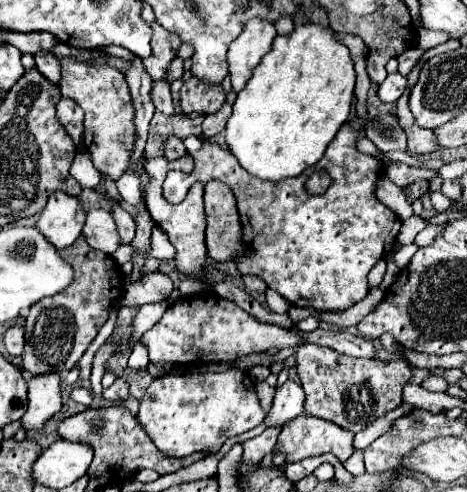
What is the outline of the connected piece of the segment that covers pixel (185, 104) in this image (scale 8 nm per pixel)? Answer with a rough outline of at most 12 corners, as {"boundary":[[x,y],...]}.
{"boundary":[[196,77],[180,89],[182,113],[216,113],[222,87],[204,89]]}

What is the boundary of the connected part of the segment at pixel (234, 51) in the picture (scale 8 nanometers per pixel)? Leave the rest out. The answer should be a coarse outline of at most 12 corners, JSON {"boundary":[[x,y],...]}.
{"boundary":[[254,17],[232,41],[228,67],[236,93],[272,51],[274,23]]}

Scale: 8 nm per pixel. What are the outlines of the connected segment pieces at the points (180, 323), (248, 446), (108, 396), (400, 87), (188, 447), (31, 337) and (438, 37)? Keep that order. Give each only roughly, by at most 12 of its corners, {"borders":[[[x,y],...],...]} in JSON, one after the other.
{"borders":[[[216,293],[142,335],[150,361],[220,363],[302,345]],[[280,427],[242,443],[246,463],[262,461],[274,449]],[[116,379],[104,389],[102,397],[120,405],[128,399],[128,383]],[[392,73],[378,89],[382,103],[396,103],[406,77]],[[154,379],[138,423],[168,457],[216,453],[264,421],[254,379]],[[84,237],[59,251],[76,271],[32,305],[28,375],[76,367],[124,289]],[[418,29],[416,47],[422,51],[448,41],[444,31]]]}

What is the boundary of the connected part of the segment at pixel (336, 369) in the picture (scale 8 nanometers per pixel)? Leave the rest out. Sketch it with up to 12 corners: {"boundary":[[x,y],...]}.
{"boundary":[[304,345],[304,411],[360,431],[402,403],[404,359]]}

